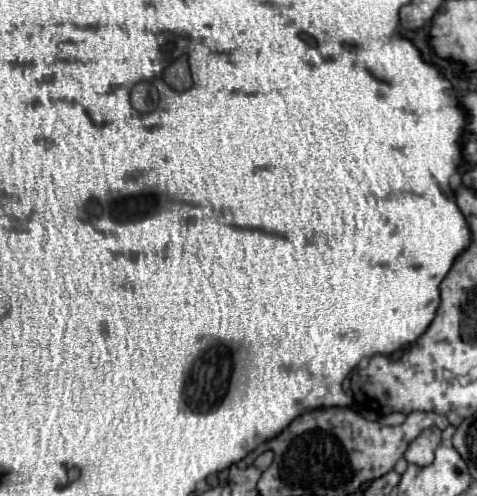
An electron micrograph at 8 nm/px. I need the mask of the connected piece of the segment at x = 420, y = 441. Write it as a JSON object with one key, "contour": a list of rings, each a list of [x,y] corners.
{"contour":[[[427,428],[423,430],[409,446],[405,452],[405,460],[409,464],[417,464],[417,466],[427,466],[433,462],[433,452],[441,442],[441,430],[439,428]]]}

